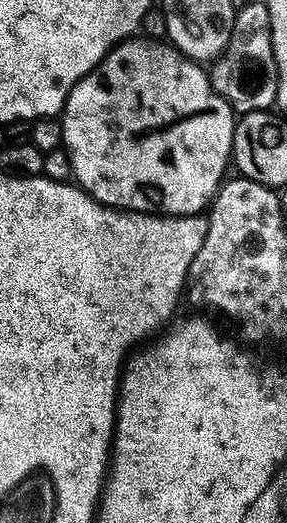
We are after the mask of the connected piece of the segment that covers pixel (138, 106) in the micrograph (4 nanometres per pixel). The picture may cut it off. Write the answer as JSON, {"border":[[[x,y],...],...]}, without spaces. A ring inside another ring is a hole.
{"border":[[[128,39],[123,41],[120,45],[114,45],[110,51],[105,54],[101,59],[101,63],[95,68],[92,73],[82,77],[77,84],[73,87],[73,91],[69,91],[67,96],[67,102],[63,104],[63,111],[61,114],[61,120],[63,122],[63,143],[62,148],[67,150],[69,155],[69,163],[71,164],[71,175],[74,184],[78,188],[83,189],[87,194],[92,197],[94,201],[99,202],[101,205],[110,205],[113,209],[118,209],[120,211],[130,211],[133,213],[158,213],[165,217],[193,217],[202,214],[204,210],[210,206],[212,199],[215,198],[216,193],[219,191],[220,185],[223,184],[225,180],[225,174],[227,165],[229,169],[229,162],[232,160],[231,148],[233,147],[233,131],[235,130],[233,124],[233,110],[231,104],[224,101],[221,95],[215,93],[215,88],[209,83],[209,73],[206,68],[201,67],[200,62],[191,60],[190,57],[185,56],[184,53],[180,53],[174,45],[168,43],[163,39]]]}

